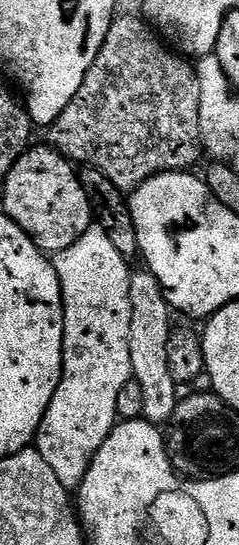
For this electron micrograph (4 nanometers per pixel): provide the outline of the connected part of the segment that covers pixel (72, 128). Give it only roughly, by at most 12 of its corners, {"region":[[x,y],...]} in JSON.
{"region":[[115,17],[49,145],[134,191],[189,171],[200,80]]}

